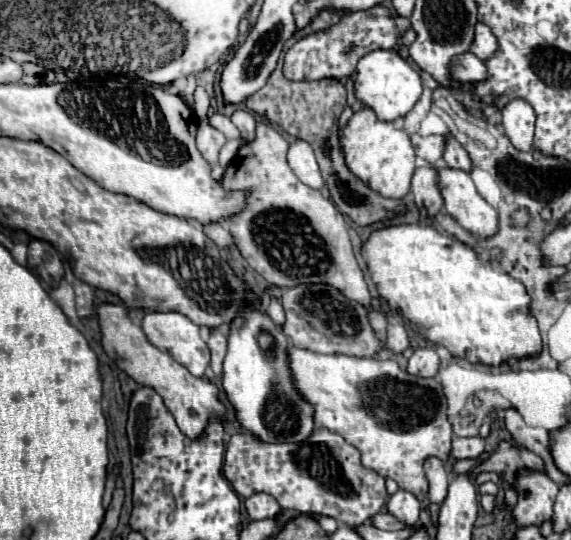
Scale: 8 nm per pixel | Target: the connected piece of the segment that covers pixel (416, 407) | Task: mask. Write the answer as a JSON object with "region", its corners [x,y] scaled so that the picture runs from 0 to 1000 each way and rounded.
{"region":[[[504,644],[504,663],[508,663],[508,689],[515,693],[515,715],[522,715],[522,730],[529,730],[529,737],[536,737],[536,744],[543,744],[550,752],[550,789],[560,793],[574,793],[581,800],[592,800],[599,811],[606,811],[606,819],[613,819],[616,826],[623,826],[634,841],[634,859],[641,867],[658,870],[665,881],[683,881],[687,889],[697,893],[697,900],[711,911],[722,911],[732,926],[743,926],[746,911],[750,911],[750,889],[743,881],[743,848],[750,848],[753,841],[767,844],[771,852],[785,856],[785,841],[788,841],[788,819],[792,819],[792,789],[781,774],[781,737],[774,726],[774,715],[767,704],[760,700],[732,700],[732,696],[718,696],[715,689],[701,685],[701,678],[690,667],[662,667],[662,663],[623,663],[623,659],[606,659],[606,656],[560,656],[560,652],[543,652],[543,648],[529,648],[529,644]]]}

